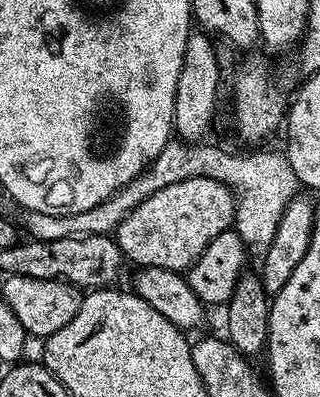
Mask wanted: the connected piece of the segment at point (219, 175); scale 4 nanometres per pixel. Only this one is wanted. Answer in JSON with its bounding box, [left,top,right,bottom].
[26,140,301,256]

